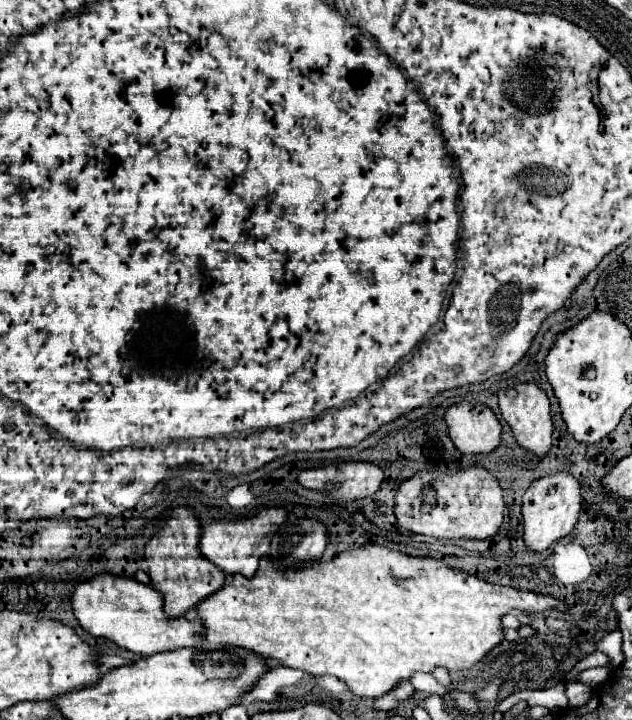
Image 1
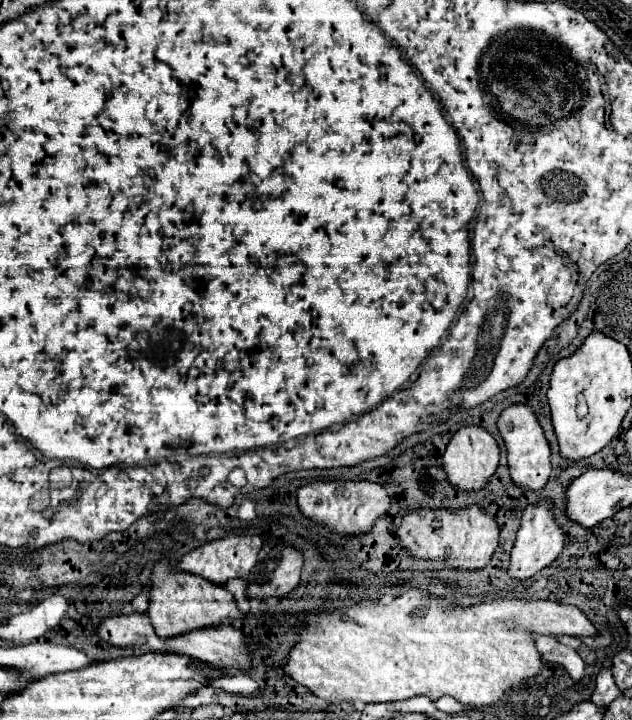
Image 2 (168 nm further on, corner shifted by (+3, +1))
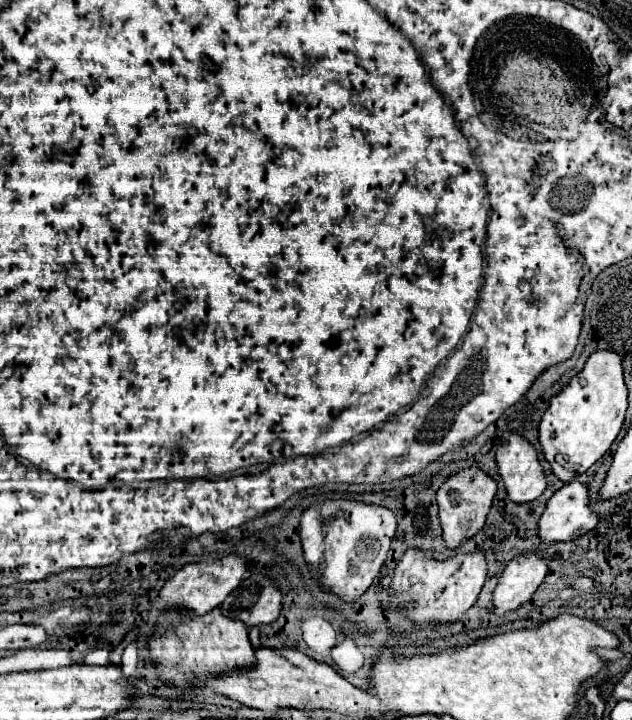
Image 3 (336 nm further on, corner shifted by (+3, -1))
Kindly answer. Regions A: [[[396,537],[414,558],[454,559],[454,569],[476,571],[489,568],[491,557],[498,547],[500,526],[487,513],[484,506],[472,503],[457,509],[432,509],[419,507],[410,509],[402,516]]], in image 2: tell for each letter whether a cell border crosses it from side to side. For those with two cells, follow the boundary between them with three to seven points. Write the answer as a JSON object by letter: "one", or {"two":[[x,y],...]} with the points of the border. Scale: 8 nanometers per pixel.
{"A":"one"}

